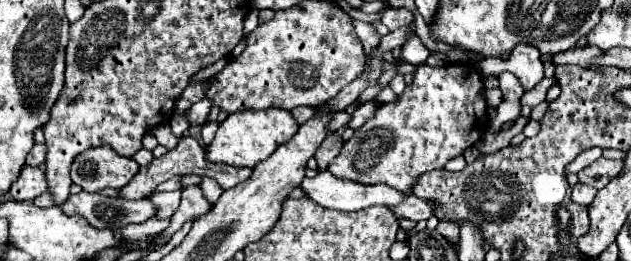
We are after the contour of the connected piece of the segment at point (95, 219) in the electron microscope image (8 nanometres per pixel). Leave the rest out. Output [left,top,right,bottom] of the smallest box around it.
[62,193,158,231]

